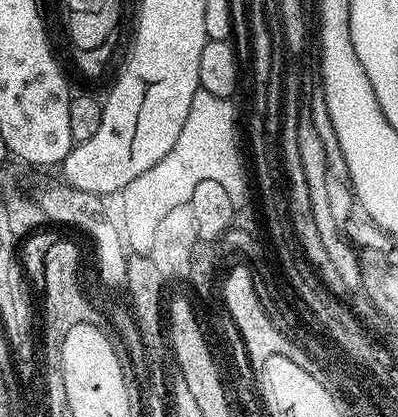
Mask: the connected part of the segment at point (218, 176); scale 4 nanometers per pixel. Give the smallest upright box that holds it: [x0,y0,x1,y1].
[122,90,246,241]

